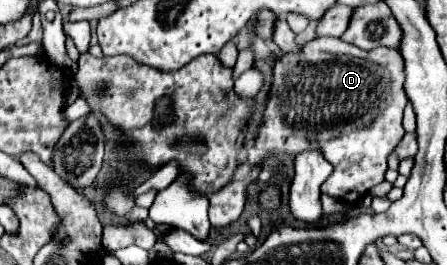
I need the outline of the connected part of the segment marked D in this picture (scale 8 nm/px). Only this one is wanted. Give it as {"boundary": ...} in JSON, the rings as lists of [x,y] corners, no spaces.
{"boundary":[[[315,38],[303,46],[301,54],[285,54],[273,66],[273,86],[269,92],[269,104],[263,118],[263,128],[253,148],[245,150],[249,164],[273,158],[273,154],[295,156],[309,148],[321,148],[325,158],[333,164],[333,172],[321,186],[321,192],[333,198],[341,198],[349,204],[359,202],[373,186],[385,180],[387,156],[403,138],[403,108],[407,94],[403,90],[403,66],[393,68],[391,64],[403,64],[397,50],[379,46],[371,52],[361,50],[341,38]]]}

